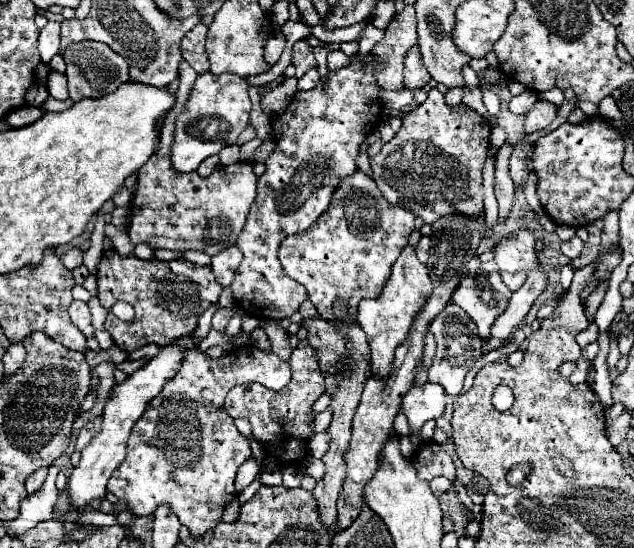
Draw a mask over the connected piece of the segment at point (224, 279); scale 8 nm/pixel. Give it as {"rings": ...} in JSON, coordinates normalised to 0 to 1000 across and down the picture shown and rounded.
{"rings":[[[363,449],[363,453],[350,456],[350,460],[344,460],[341,467],[334,467],[331,489],[334,489],[341,511],[350,522],[363,522],[366,507],[369,507],[369,496],[372,496],[379,478],[382,478],[382,460],[372,449]]]}

